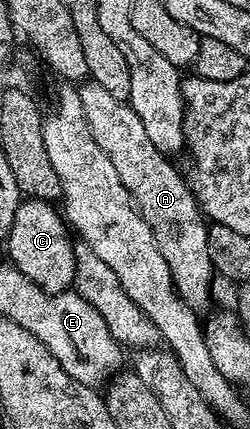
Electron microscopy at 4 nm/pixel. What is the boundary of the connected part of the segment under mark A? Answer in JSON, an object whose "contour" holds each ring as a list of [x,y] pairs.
{"contour":[[[90,78],[79,85],[78,91],[82,98],[82,114],[86,114],[90,134],[94,134],[94,142],[102,146],[114,170],[118,170],[122,186],[126,186],[146,226],[150,226],[154,242],[158,242],[158,250],[162,250],[162,258],[166,258],[166,266],[170,266],[172,285],[176,287],[177,294],[193,310],[206,307],[214,277],[208,249],[208,224],[185,173],[180,173],[168,161],[171,159],[159,152],[154,142],[150,142],[146,126],[142,126],[142,118],[138,118],[131,104],[113,98],[103,86],[98,86],[98,82]]]}

